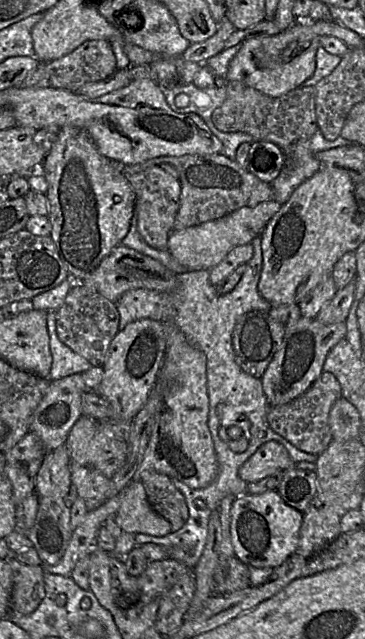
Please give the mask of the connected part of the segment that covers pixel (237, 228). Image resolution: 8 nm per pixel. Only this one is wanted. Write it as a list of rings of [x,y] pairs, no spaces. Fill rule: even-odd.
[[[276,200],[259,203],[255,206],[242,207],[219,219],[199,225],[173,231],[169,236],[167,250],[188,270],[210,270],[219,264],[235,247],[251,244],[280,210],[281,204]]]

